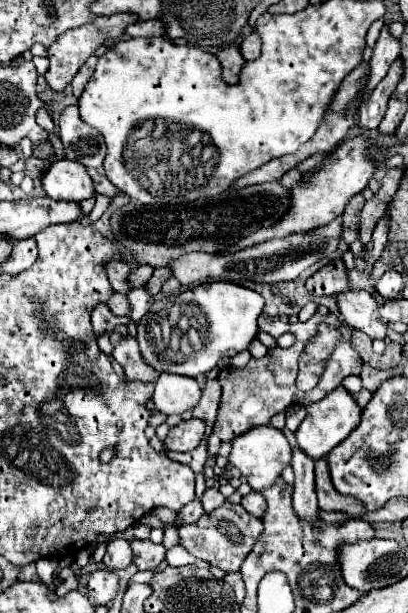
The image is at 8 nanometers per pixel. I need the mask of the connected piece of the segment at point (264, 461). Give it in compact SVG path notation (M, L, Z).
M257 426L257 428L245 432L243 436L239 436L237 440L233 440L233 450L229 454L229 466L239 468L239 472L247 478L249 486L255 492L261 492L275 484L275 480L281 476L283 468L289 466L291 454L293 454L293 448L281 430L277 430L273 426Z

